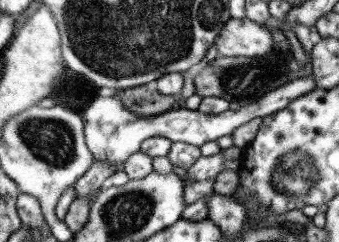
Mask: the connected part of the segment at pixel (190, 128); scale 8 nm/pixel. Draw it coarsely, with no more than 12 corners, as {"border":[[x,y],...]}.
{"border":[[312,75],[237,110],[133,115],[115,94],[80,113],[94,161],[124,161],[151,136],[199,147],[317,90]]}

